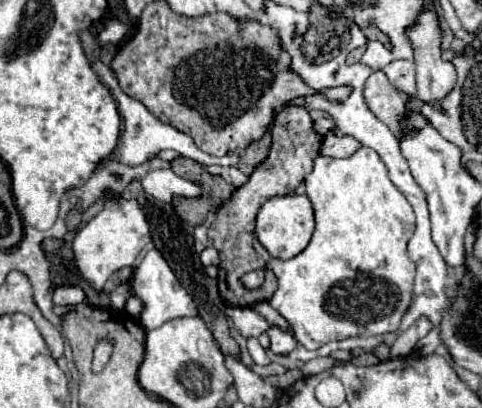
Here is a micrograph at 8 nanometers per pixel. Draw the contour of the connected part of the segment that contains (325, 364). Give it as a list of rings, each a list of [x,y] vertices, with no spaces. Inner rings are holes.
[[[328,356],[328,358],[316,358],[316,360],[310,360],[310,362],[306,362],[306,364],[302,366],[302,374],[304,374],[304,376],[314,376],[314,374],[326,372],[326,370],[330,370],[330,368],[334,368],[334,366],[338,366],[338,364],[344,364],[344,362],[332,360],[330,356]]]

